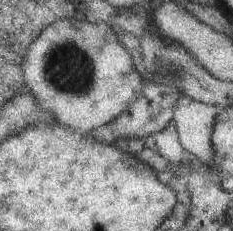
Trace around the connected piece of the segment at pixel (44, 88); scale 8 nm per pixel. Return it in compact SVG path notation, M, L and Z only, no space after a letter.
M56 21L28 47L21 70L39 109L54 117L54 123L84 135L112 122L143 89L133 56L106 22Z

